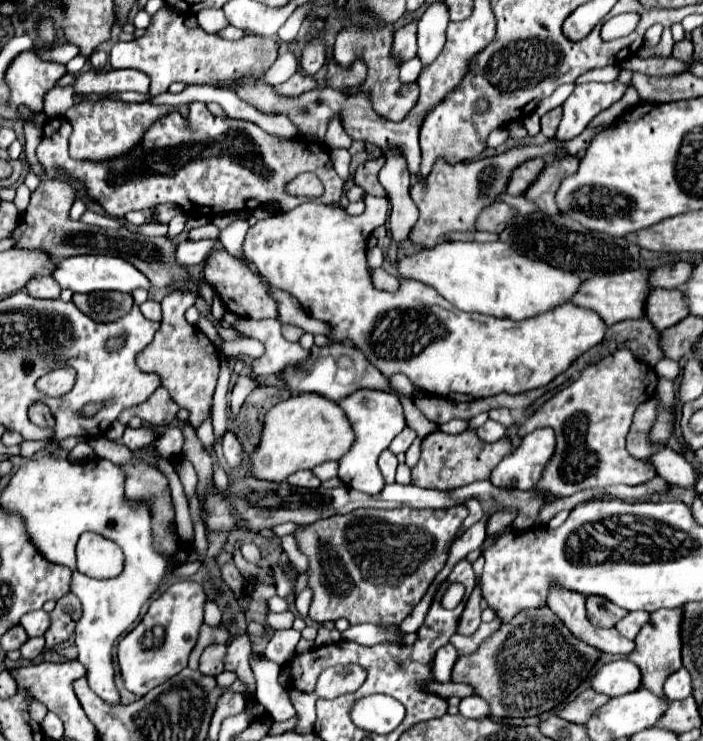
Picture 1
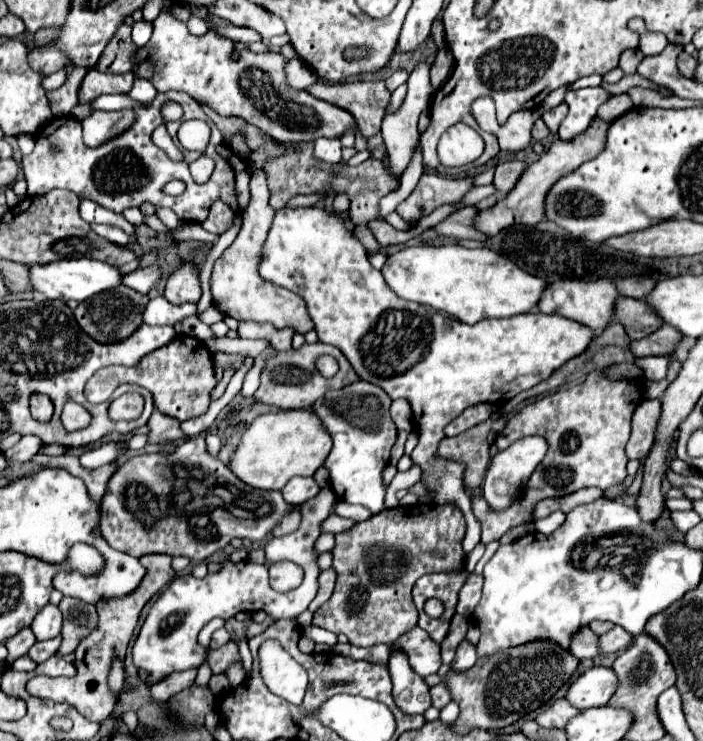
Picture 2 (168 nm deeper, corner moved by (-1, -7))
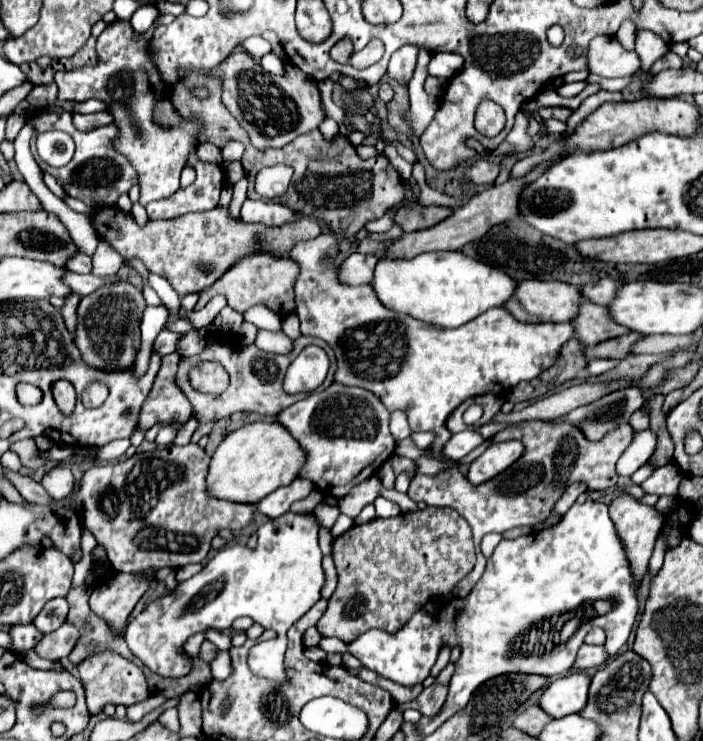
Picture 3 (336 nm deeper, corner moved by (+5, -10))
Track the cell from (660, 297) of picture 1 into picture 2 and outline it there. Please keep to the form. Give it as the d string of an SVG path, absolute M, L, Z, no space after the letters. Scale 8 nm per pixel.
M628 297L616 299L612 321L624 325L630 339L642 339L644 335L650 335L662 325L660 319L656 319L656 315L648 311L648 305L644 301L636 301Z

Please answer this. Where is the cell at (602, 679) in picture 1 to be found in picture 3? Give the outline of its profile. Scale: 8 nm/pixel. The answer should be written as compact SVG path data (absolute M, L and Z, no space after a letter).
M574 672L558 678L540 696L540 708L554 718L582 712L588 702L588 688L590 676L584 672Z

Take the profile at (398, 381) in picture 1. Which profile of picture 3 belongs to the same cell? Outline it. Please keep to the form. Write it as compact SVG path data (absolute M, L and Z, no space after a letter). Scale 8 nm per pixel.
M392 412L390 414L390 432L392 432L392 436L394 436L394 440L396 442L400 442L400 440L404 440L404 438L408 438L410 436L410 426L408 426L408 420L406 420L406 414L402 414L402 412Z

